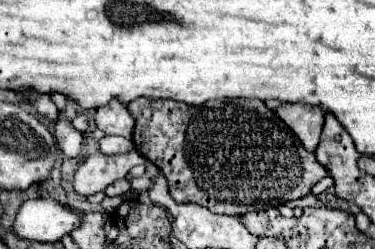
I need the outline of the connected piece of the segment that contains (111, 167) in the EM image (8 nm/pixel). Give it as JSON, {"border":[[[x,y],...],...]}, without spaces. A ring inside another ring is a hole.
{"border":[[[131,151],[125,155],[93,153],[77,169],[73,179],[73,189],[77,195],[85,195],[85,197],[105,191],[105,187],[111,185],[113,181],[127,177],[131,167],[143,165],[143,163],[147,163],[147,159],[137,151]]]}

